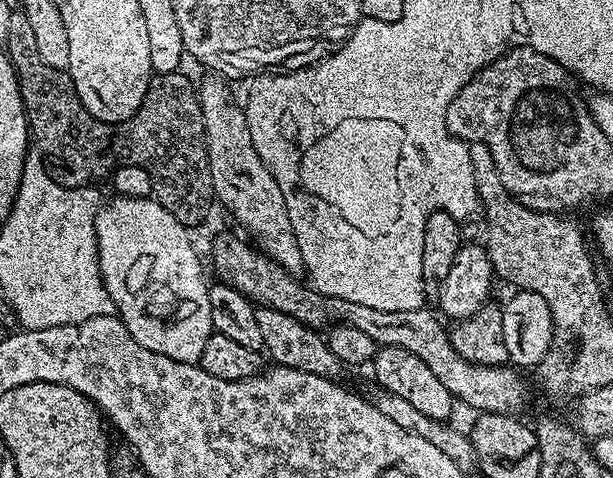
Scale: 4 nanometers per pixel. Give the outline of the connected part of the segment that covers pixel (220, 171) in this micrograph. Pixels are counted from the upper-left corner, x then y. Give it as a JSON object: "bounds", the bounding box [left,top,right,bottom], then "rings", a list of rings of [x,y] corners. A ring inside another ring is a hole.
{"bounds":[197,73,302,276],"rings":[[[215,73],[208,76],[208,79],[198,80],[197,90],[216,200],[231,210],[232,217],[248,231],[246,234],[258,250],[291,275],[302,276],[301,248],[297,246],[297,233],[293,233],[293,225],[289,221],[289,209],[285,209],[281,185],[277,185],[273,173],[269,173],[253,145],[246,110],[235,104],[231,87],[223,77]]]}

